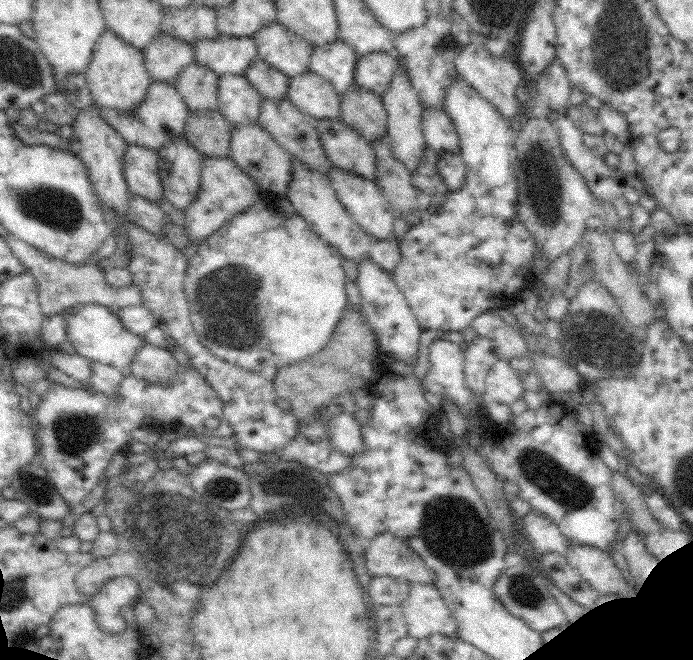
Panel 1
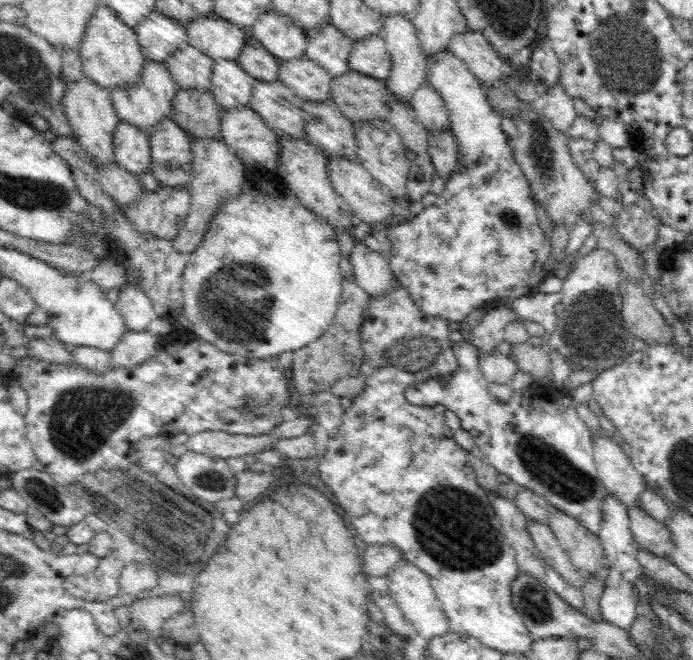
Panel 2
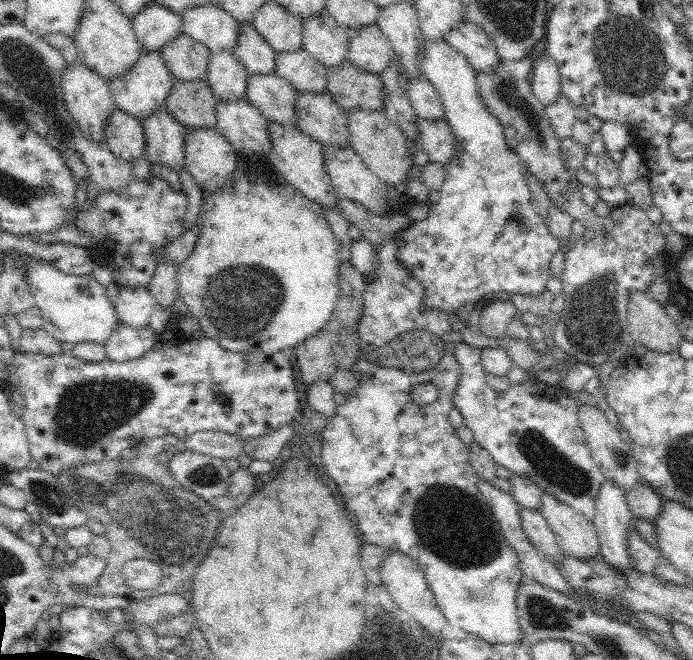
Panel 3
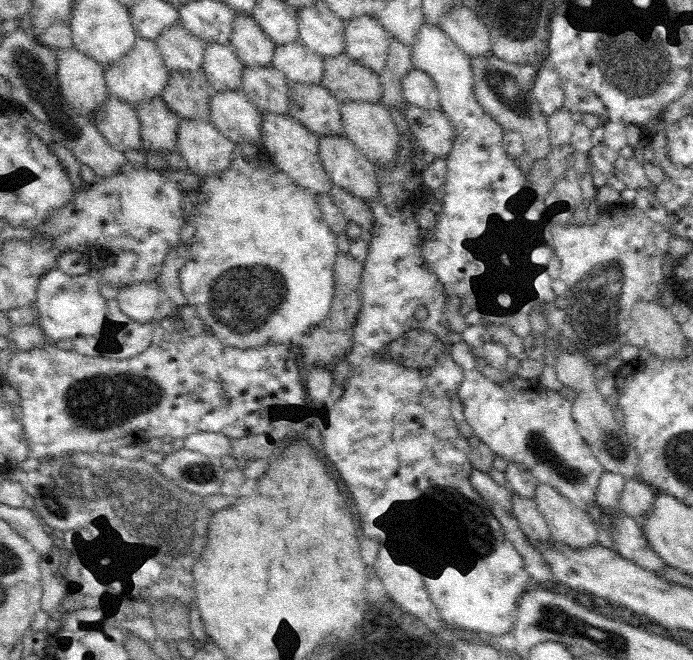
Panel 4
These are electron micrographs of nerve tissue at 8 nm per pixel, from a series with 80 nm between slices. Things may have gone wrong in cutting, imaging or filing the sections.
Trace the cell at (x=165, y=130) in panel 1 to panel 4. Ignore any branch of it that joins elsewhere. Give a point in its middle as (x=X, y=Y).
(x=142, y=76)

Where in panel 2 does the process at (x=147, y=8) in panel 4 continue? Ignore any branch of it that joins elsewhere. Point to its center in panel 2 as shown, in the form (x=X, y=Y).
(x=160, y=37)

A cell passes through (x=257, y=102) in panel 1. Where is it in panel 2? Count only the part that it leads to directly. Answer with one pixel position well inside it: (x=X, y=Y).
(x=231, y=86)

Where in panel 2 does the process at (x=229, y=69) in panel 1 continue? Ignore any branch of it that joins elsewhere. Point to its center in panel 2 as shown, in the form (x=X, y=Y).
(x=219, y=39)

